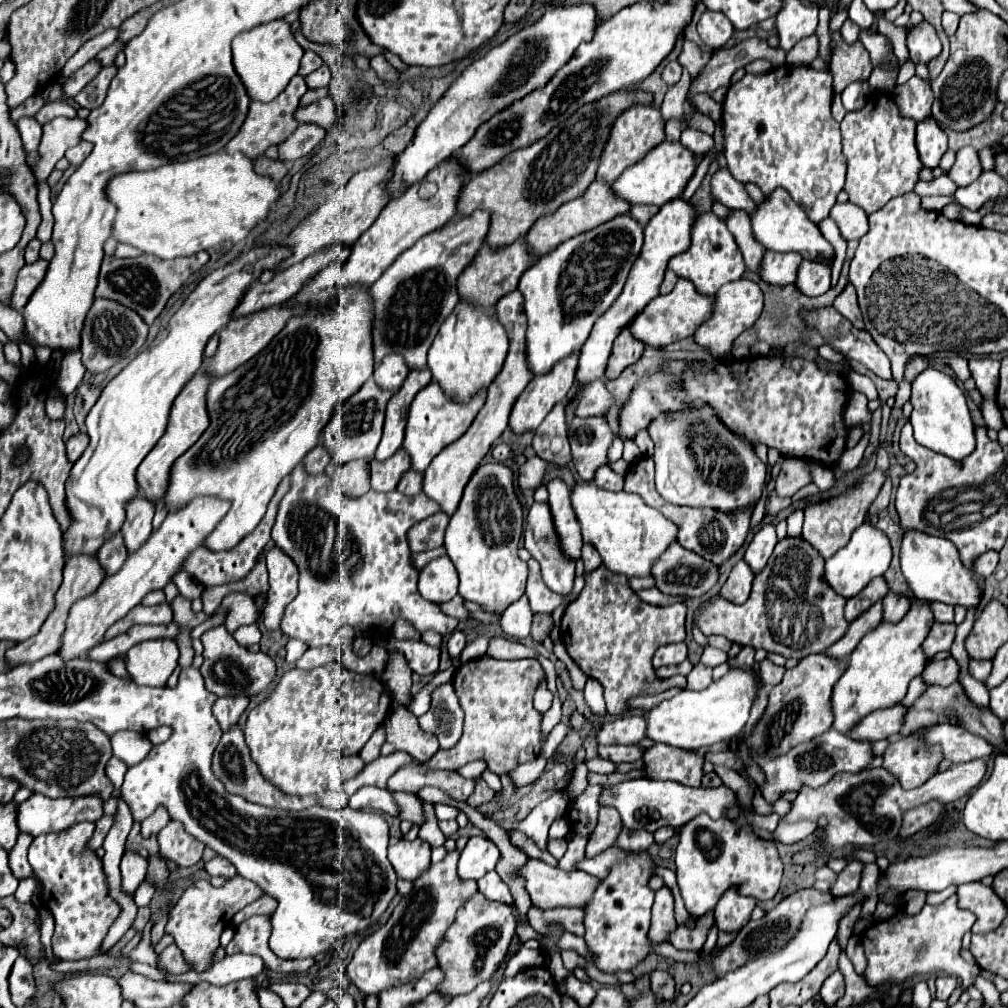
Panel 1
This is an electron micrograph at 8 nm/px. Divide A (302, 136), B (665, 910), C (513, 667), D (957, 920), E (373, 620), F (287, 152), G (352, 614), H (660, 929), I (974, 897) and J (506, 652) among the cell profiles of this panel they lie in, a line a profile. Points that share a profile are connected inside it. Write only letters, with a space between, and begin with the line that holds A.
A F
B H
C
D
E G
I
J

